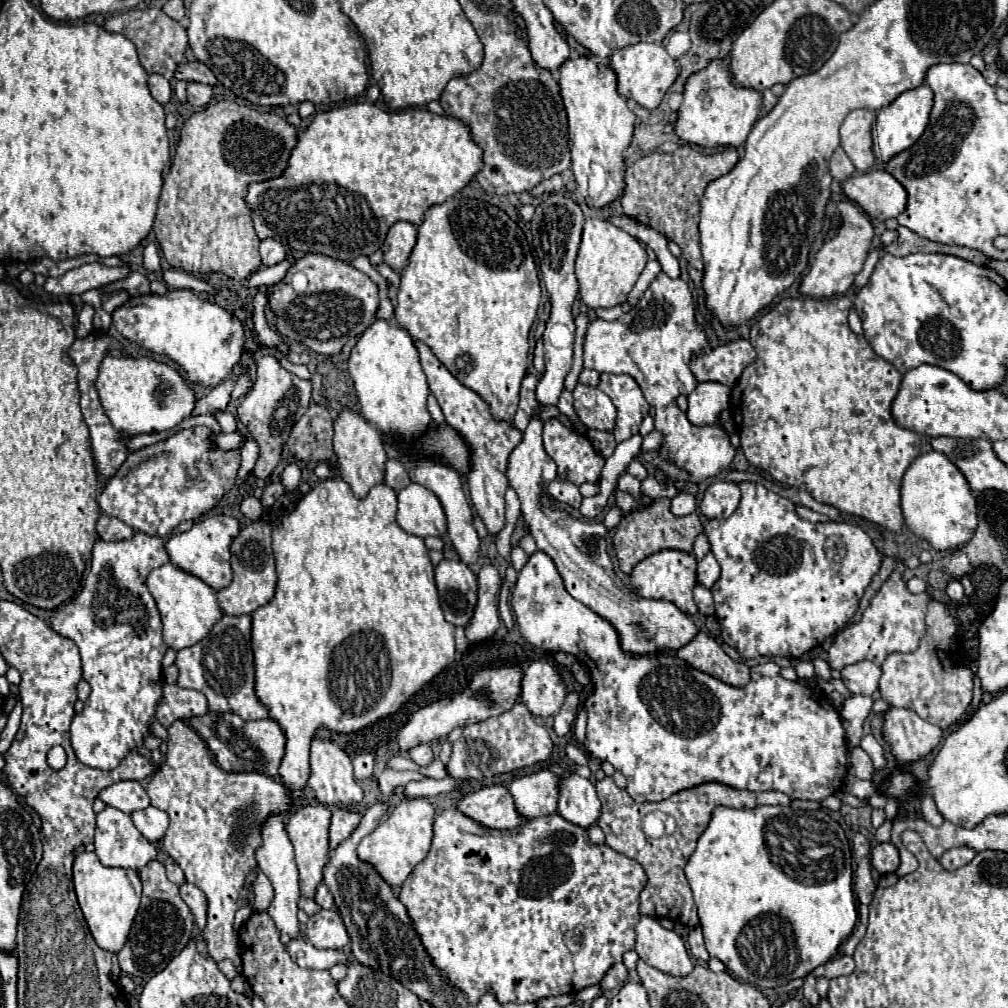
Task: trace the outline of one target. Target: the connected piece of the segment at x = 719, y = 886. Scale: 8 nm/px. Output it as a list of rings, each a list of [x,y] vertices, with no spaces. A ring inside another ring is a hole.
[[[717,806],[713,810],[713,818],[707,826],[707,830],[701,834],[695,852],[691,854],[687,866],[685,866],[685,876],[689,880],[689,886],[693,890],[693,900],[699,908],[699,920],[705,936],[705,946],[709,956],[719,958],[729,972],[733,972],[737,978],[743,982],[751,982],[757,988],[775,988],[781,984],[787,984],[795,978],[805,978],[813,968],[829,962],[839,954],[839,946],[849,938],[853,932],[853,926],[857,922],[857,904],[853,898],[851,890],[851,848],[849,842],[843,834],[843,828],[831,820],[823,810],[793,810],[787,816],[787,806],[757,806],[753,810],[735,810],[727,806]]]

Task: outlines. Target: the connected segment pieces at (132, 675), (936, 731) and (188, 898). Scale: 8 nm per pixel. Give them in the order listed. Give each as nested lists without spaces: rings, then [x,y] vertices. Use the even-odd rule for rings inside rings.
[[[137,532],[135,536],[131,536],[131,540],[117,540],[117,542],[109,542],[109,540],[97,540],[95,546],[93,546],[93,564],[91,564],[91,572],[87,574],[87,580],[85,580],[85,586],[81,590],[81,594],[69,602],[69,604],[63,604],[61,608],[57,608],[51,616],[51,626],[55,632],[59,632],[61,636],[67,636],[71,638],[79,652],[81,652],[81,664],[83,664],[83,680],[87,680],[91,684],[91,696],[85,700],[85,710],[81,714],[77,714],[71,722],[71,744],[73,744],[73,750],[77,754],[77,758],[91,766],[91,768],[99,768],[99,770],[113,770],[115,766],[119,766],[119,762],[135,748],[139,748],[143,744],[143,736],[149,734],[149,724],[155,720],[155,708],[157,708],[157,702],[163,694],[163,676],[161,676],[161,660],[163,660],[163,654],[167,652],[167,646],[163,642],[163,636],[161,636],[161,618],[159,618],[159,610],[155,606],[155,600],[153,596],[149,594],[147,590],[147,584],[145,584],[145,578],[147,574],[155,568],[155,566],[163,566],[169,562],[169,556],[165,552],[165,540],[163,538],[151,538],[143,532]]]
[[[889,708],[889,712],[885,714],[883,734],[891,744],[895,758],[901,764],[907,764],[929,754],[939,744],[943,730],[919,718],[911,710]]]
[[[185,882],[179,888],[179,892],[181,892],[181,898],[185,900],[185,904],[191,908],[197,928],[203,930],[205,922],[207,922],[207,898],[205,898],[205,894],[197,886],[193,886],[189,882]]]

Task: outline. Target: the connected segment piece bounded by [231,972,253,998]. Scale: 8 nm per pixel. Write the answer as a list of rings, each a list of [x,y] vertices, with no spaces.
[[[241,972],[231,980],[231,988],[233,988],[235,992],[239,992],[239,994],[245,994],[247,998],[253,998],[253,992],[251,992],[251,988],[249,988],[249,984],[247,984],[247,978],[245,978]]]

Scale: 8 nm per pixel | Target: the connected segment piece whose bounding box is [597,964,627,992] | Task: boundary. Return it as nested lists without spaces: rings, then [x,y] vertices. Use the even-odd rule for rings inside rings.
[[[613,964],[609,970],[607,970],[607,976],[603,976],[603,980],[597,984],[603,992],[605,990],[613,990],[615,986],[621,986],[627,978],[627,968],[623,964]]]

